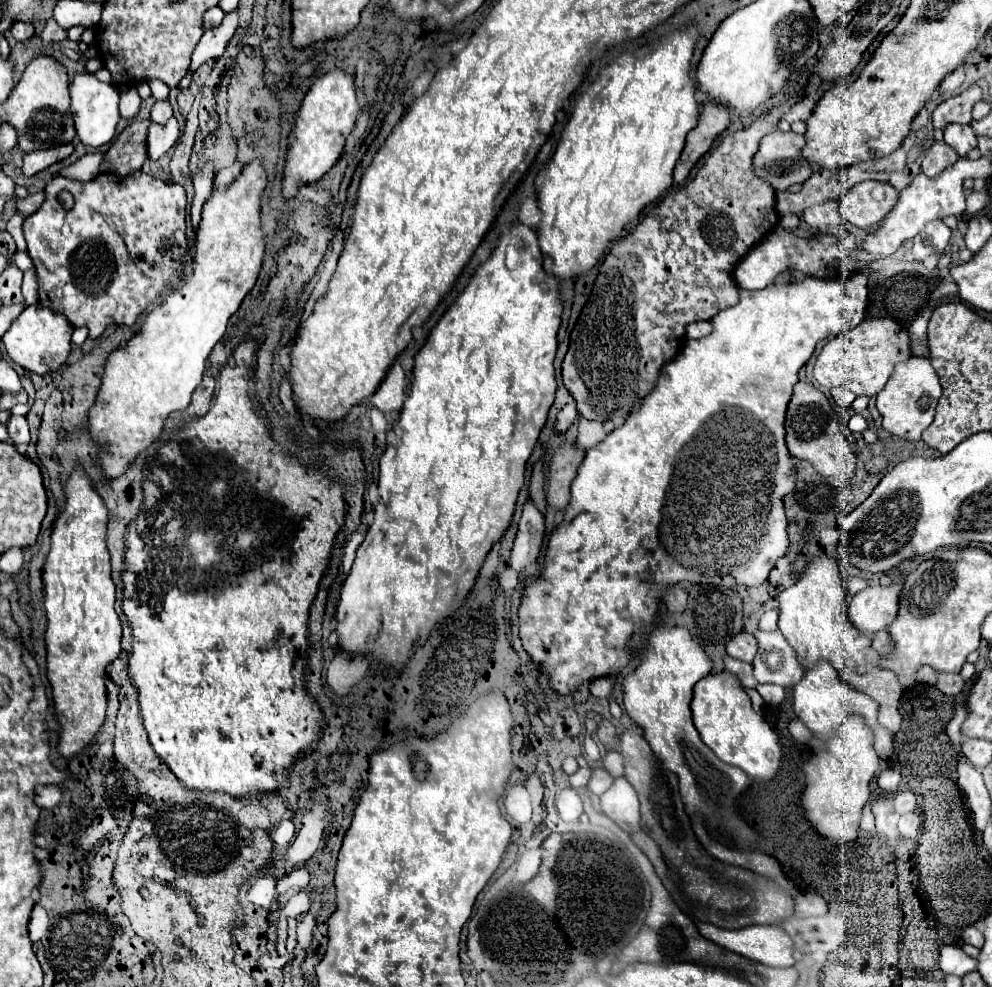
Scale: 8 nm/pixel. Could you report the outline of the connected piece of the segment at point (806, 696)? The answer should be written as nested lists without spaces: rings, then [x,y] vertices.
[[[818,660],[816,666],[812,666],[810,670],[806,670],[804,676],[802,676],[802,680],[794,686],[794,694],[792,696],[794,696],[794,712],[796,712],[796,716],[814,734],[822,734],[824,738],[828,738],[834,728],[842,726],[844,720],[846,720],[846,716],[850,716],[850,714],[864,716],[866,722],[868,722],[868,726],[872,726],[872,730],[874,730],[874,736],[876,736],[876,752],[884,760],[890,758],[890,754],[892,754],[892,738],[876,722],[876,716],[878,716],[880,706],[870,696],[864,696],[862,692],[856,692],[848,684],[844,684],[840,680],[840,674],[836,672],[836,668],[832,668],[832,664],[828,660]]]

